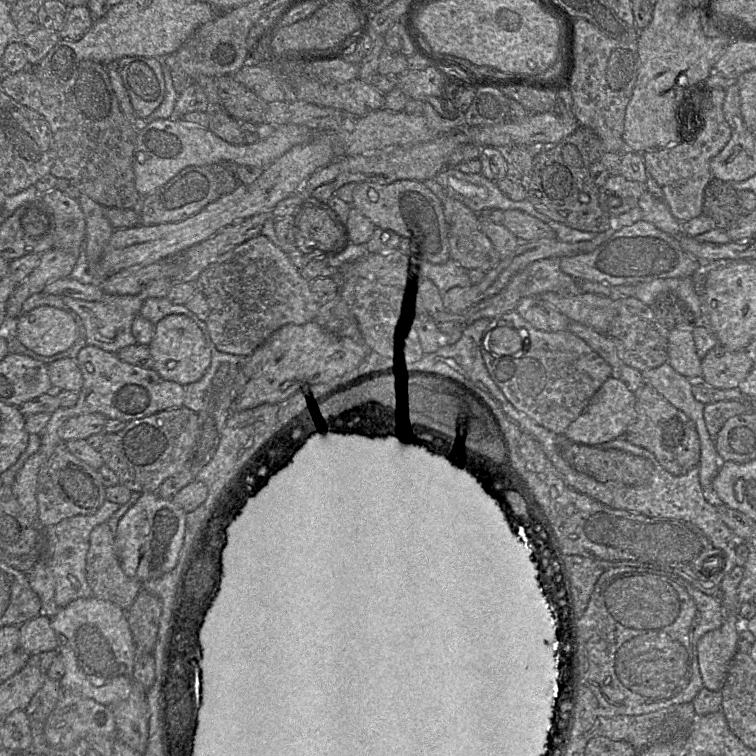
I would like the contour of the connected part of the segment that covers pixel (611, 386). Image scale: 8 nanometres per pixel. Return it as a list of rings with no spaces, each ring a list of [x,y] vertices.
[[[610,376],[597,390],[583,413],[566,429],[570,440],[585,445],[600,445],[608,441],[625,438],[624,435],[635,419],[636,398],[626,384]]]

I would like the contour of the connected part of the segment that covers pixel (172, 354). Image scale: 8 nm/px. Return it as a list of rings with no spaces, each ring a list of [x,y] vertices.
[[[168,315],[161,319],[155,326],[155,333],[148,346],[154,361],[153,370],[164,380],[178,383],[182,386],[199,381],[211,363],[211,352],[206,344],[203,332],[197,324],[184,315]]]

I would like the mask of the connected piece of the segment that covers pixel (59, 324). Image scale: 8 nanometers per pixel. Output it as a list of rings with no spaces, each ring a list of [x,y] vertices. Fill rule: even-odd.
[[[41,306],[22,313],[12,324],[12,333],[30,351],[53,356],[74,343],[76,324],[63,310]]]

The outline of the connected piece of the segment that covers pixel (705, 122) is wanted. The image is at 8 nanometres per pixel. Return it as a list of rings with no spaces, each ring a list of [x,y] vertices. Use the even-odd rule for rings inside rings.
[[[712,72],[705,82],[694,92],[691,103],[684,99],[687,119],[695,126],[694,116],[700,120],[697,131],[688,141],[682,141],[659,150],[643,152],[642,157],[648,177],[655,180],[661,188],[664,201],[671,214],[680,222],[685,222],[702,214],[704,189],[712,178],[710,161],[728,143],[731,138],[731,128],[723,114],[723,102],[728,87],[735,83],[723,75]],[[701,95],[698,110],[695,107],[694,96]],[[689,110],[691,114],[688,116]]]

